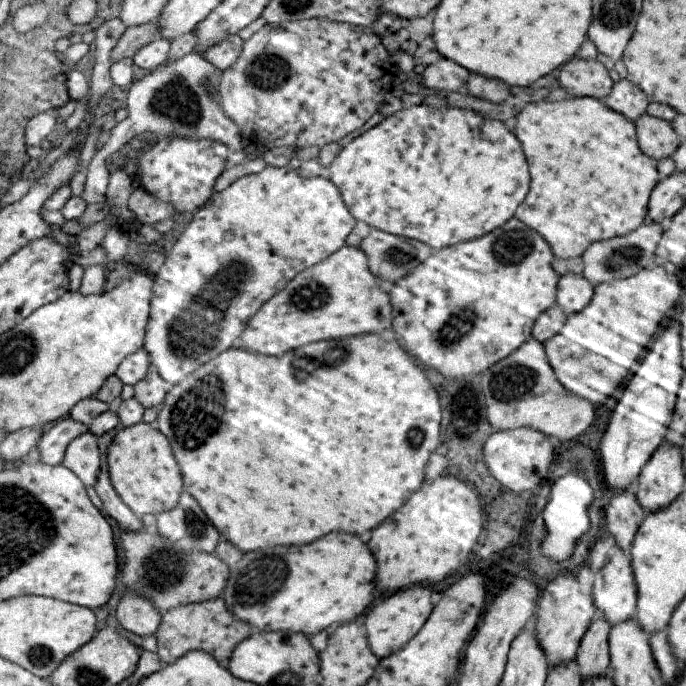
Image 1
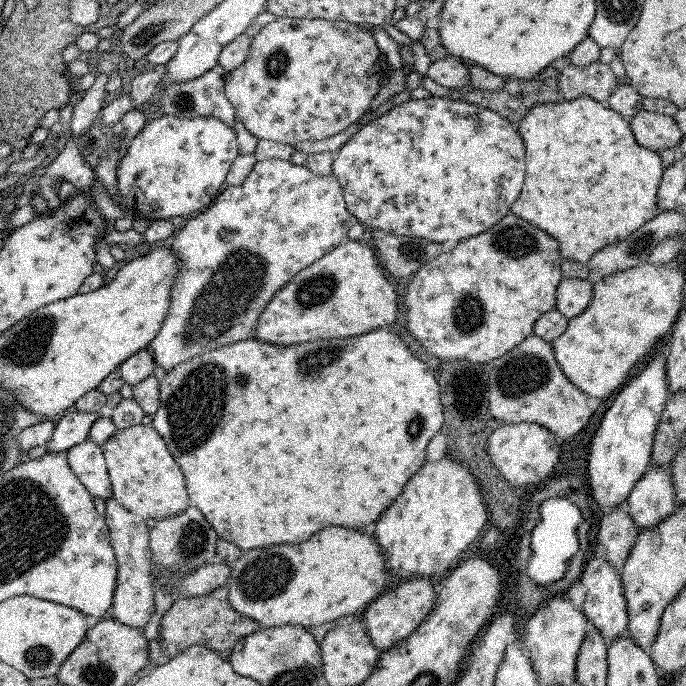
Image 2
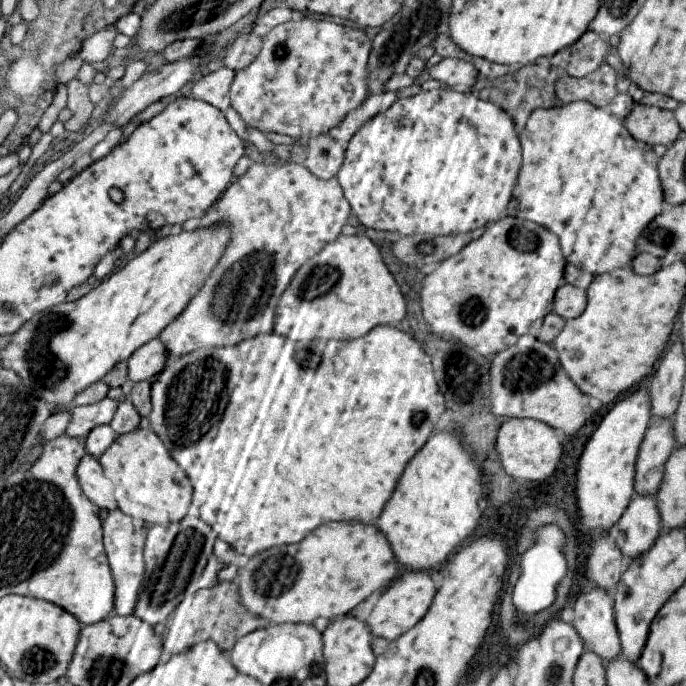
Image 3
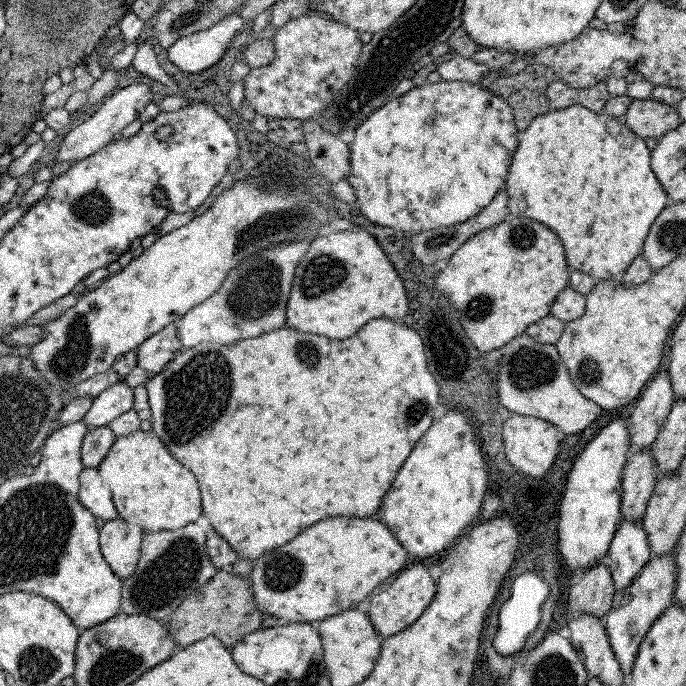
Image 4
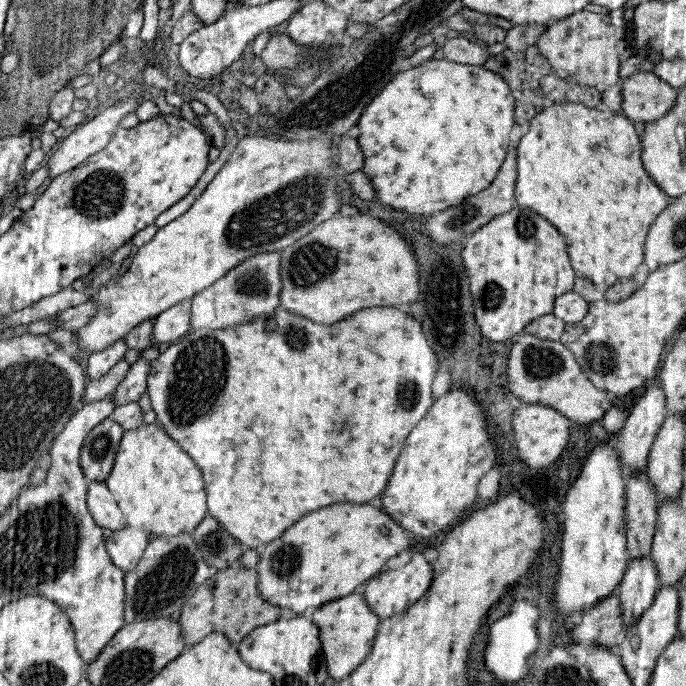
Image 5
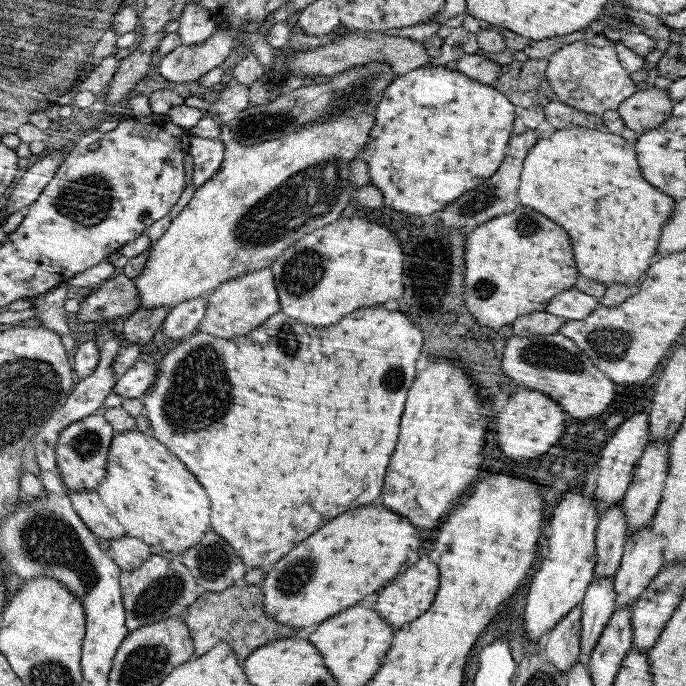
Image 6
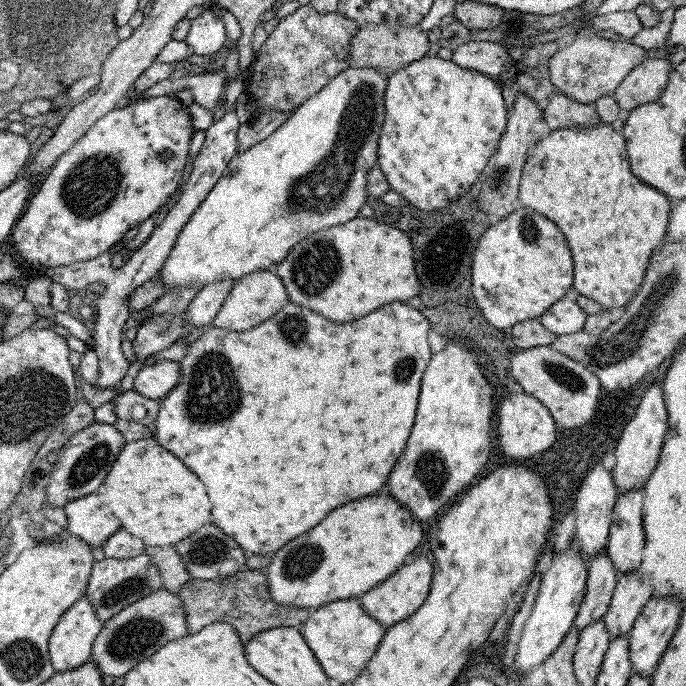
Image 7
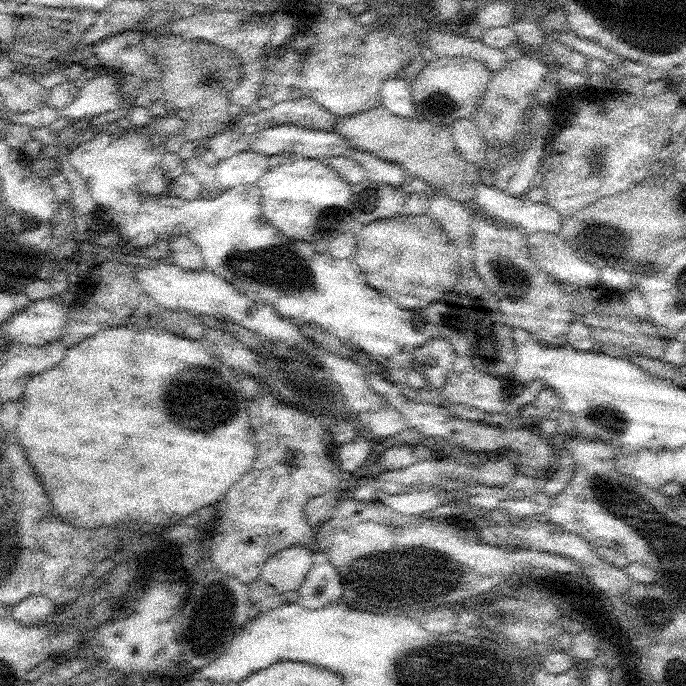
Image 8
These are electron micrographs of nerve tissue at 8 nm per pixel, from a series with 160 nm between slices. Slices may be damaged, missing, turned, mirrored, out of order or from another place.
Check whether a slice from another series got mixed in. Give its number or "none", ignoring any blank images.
8

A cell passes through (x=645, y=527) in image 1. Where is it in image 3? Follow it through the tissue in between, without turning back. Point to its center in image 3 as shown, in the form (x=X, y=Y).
(x=649, y=581)

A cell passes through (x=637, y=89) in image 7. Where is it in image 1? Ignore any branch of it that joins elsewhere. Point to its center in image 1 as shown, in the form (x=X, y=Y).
(x=655, y=137)

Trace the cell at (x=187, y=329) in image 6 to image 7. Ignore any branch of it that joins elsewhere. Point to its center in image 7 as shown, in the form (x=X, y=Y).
(x=208, y=302)

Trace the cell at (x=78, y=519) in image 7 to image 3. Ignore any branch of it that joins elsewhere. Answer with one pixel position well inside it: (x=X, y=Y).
(x=94, y=485)

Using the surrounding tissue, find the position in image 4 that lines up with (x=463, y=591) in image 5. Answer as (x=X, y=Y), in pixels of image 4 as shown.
(x=462, y=600)

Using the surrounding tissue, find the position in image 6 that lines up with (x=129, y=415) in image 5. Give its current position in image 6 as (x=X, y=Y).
(x=118, y=417)

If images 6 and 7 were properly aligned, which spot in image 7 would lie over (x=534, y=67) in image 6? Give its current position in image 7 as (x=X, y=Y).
(x=530, y=55)

